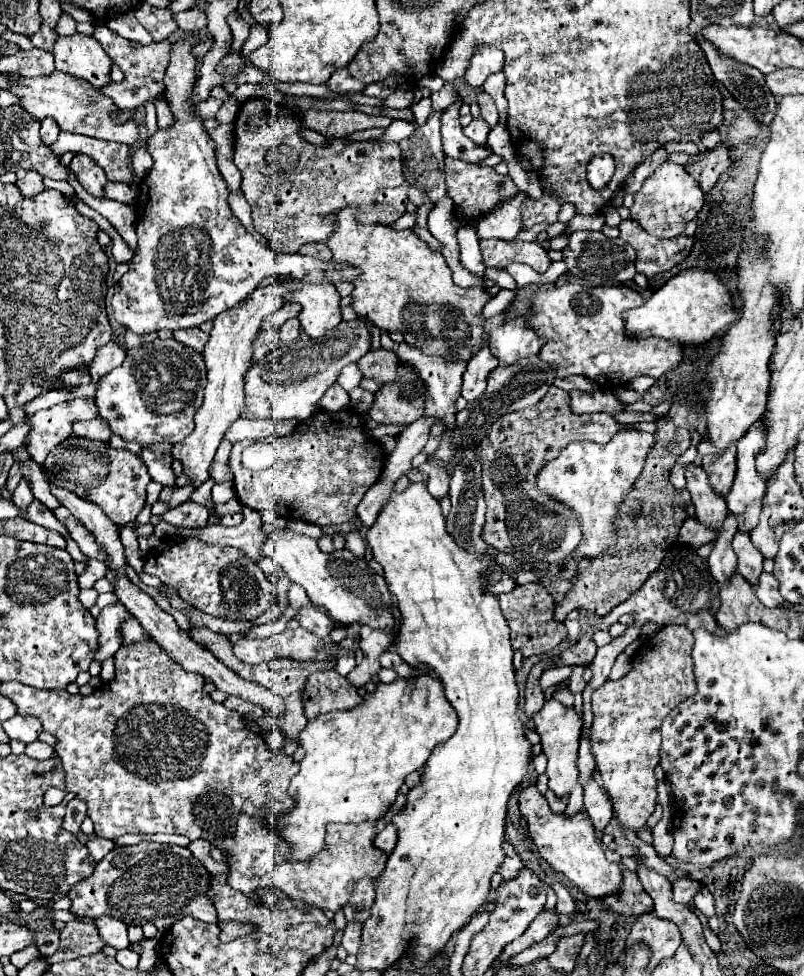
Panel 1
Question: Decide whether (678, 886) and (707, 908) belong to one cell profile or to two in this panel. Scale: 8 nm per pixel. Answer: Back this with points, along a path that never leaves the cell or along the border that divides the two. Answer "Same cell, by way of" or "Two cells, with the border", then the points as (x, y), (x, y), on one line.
Two cells, with the border (691, 905), (693, 899), (695, 898), (695, 895), (698, 895), (699, 891), (701, 891), (701, 889), (704, 886)

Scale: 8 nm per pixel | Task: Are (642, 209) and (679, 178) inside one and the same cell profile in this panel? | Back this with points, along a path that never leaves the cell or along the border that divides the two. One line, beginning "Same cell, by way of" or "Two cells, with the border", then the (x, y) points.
Same cell, by way of (659, 194)

